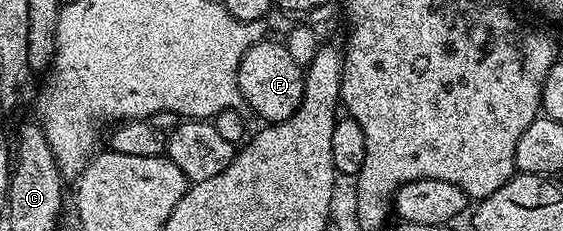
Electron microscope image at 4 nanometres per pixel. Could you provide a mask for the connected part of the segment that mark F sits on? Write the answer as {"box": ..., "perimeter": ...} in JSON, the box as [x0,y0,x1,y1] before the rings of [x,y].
{"box":[238,39,305,124],"perimeter":[[[279,39],[259,40],[254,46],[250,46],[250,50],[246,50],[246,54],[238,66],[240,99],[245,105],[249,104],[264,119],[264,122],[277,124],[290,118],[294,114],[294,110],[298,110],[304,93],[304,74],[305,69],[298,62],[294,62],[294,58],[290,58],[290,50],[286,50],[286,46]]]}

